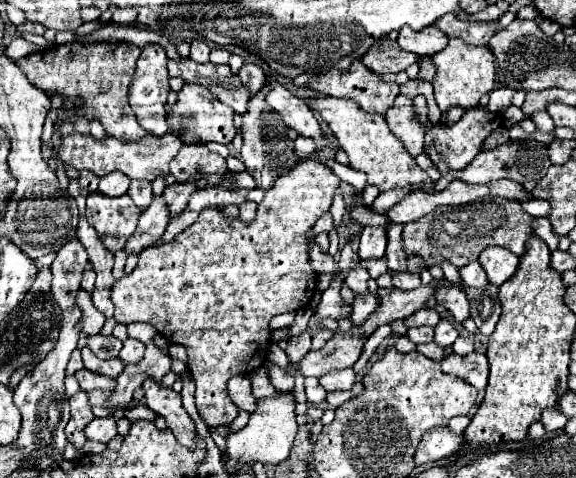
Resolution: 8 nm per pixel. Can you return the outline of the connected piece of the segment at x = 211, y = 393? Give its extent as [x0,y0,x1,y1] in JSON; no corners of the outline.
[111,159,341,427]

